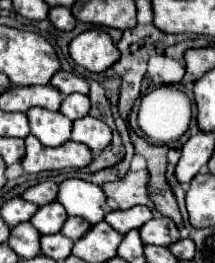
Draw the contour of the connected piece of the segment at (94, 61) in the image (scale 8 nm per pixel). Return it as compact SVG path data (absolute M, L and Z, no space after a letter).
M99 28L87 30L73 38L69 44L69 54L79 66L91 72L103 72L119 60L119 50L111 36Z

